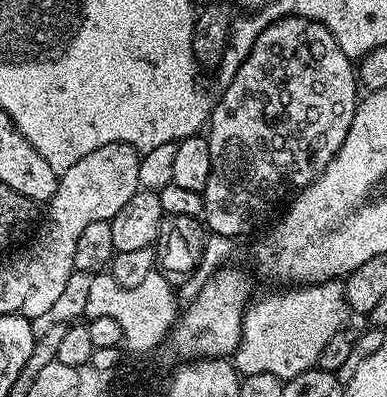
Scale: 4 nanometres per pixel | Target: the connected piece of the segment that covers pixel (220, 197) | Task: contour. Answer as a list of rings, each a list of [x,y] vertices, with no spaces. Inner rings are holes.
[[[284,16],[281,20],[275,20],[273,24],[268,24],[266,30],[262,30],[262,34],[258,34],[250,54],[233,72],[236,73],[233,74],[228,89],[221,94],[220,100],[218,96],[210,113],[210,127],[206,132],[210,146],[210,182],[206,182],[206,190],[202,193],[204,197],[202,220],[207,231],[213,236],[229,238],[237,238],[236,236],[244,236],[247,232],[254,231],[275,210],[279,200],[287,201],[297,190],[305,188],[307,184],[313,184],[320,177],[322,170],[326,170],[326,166],[342,146],[342,142],[350,130],[350,122],[354,122],[358,103],[358,95],[356,96],[356,92],[358,93],[358,72],[353,61],[349,60],[348,55],[340,49],[334,34],[330,34],[330,30],[326,30],[326,26],[301,16]]]

